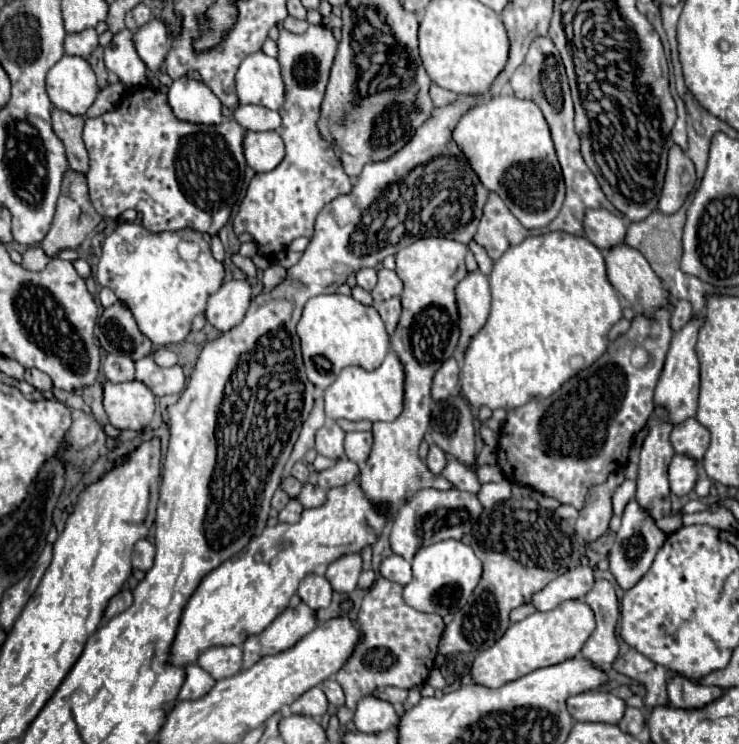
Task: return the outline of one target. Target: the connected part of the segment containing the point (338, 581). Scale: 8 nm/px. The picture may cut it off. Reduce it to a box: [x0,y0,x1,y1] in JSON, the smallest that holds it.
[325,553,363,593]

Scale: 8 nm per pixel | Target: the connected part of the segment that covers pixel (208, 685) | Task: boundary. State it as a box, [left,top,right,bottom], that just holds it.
[179,665,215,701]

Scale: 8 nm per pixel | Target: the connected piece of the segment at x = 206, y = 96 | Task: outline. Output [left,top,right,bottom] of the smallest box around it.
[167,75,223,125]

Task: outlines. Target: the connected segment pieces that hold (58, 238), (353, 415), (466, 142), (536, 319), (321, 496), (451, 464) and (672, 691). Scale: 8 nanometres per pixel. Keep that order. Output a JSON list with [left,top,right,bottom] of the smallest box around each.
[[41,171,104,257],[325,351,405,421],[453,95,565,229],[461,231,623,409],[297,483,327,509],[441,459,481,493],[667,675,723,709]]

